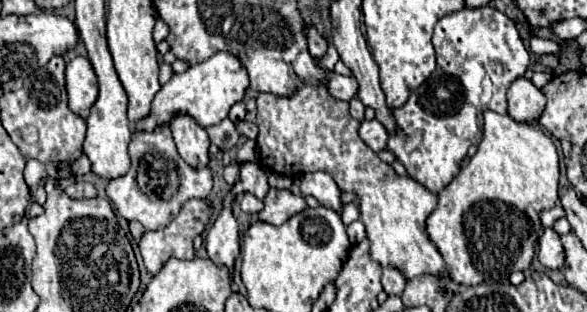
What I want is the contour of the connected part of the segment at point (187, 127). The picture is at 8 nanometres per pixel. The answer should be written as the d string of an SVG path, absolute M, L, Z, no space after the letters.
M189 114L173 116L169 120L169 128L173 132L177 150L187 164L199 168L209 162L209 138Z

